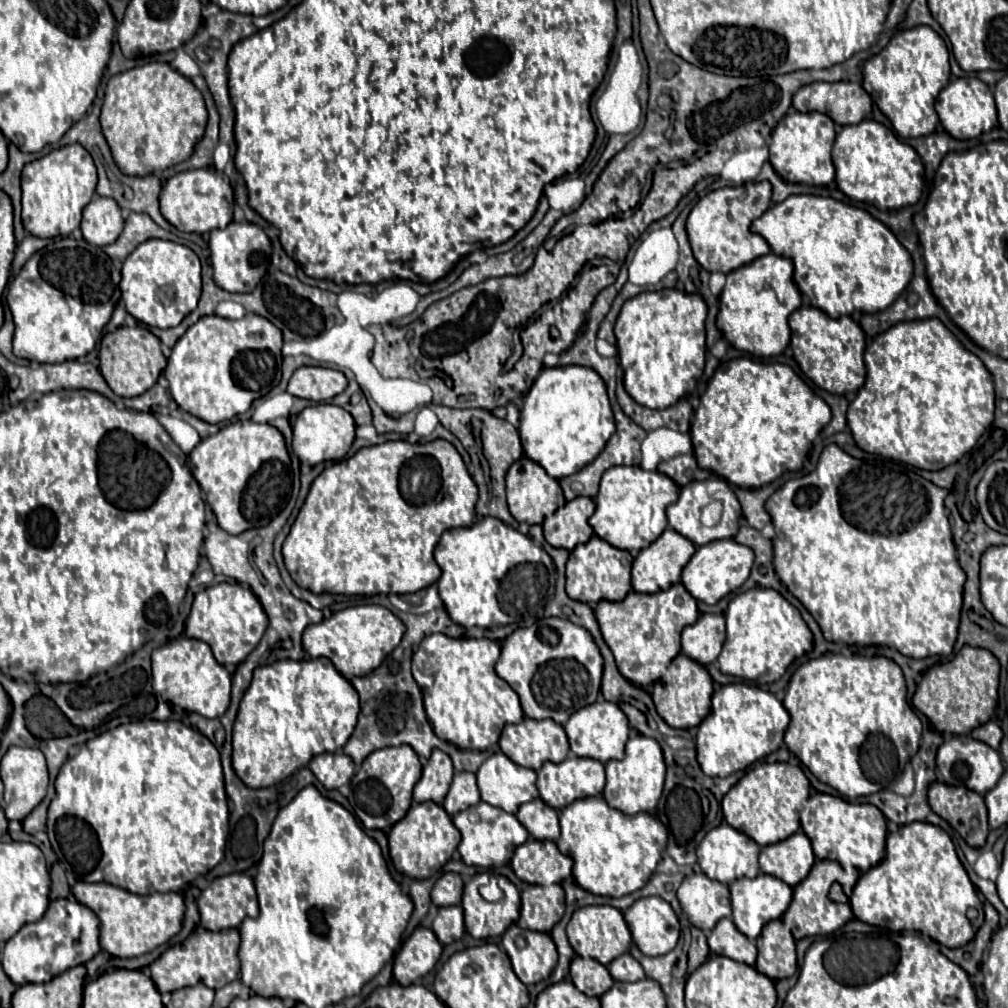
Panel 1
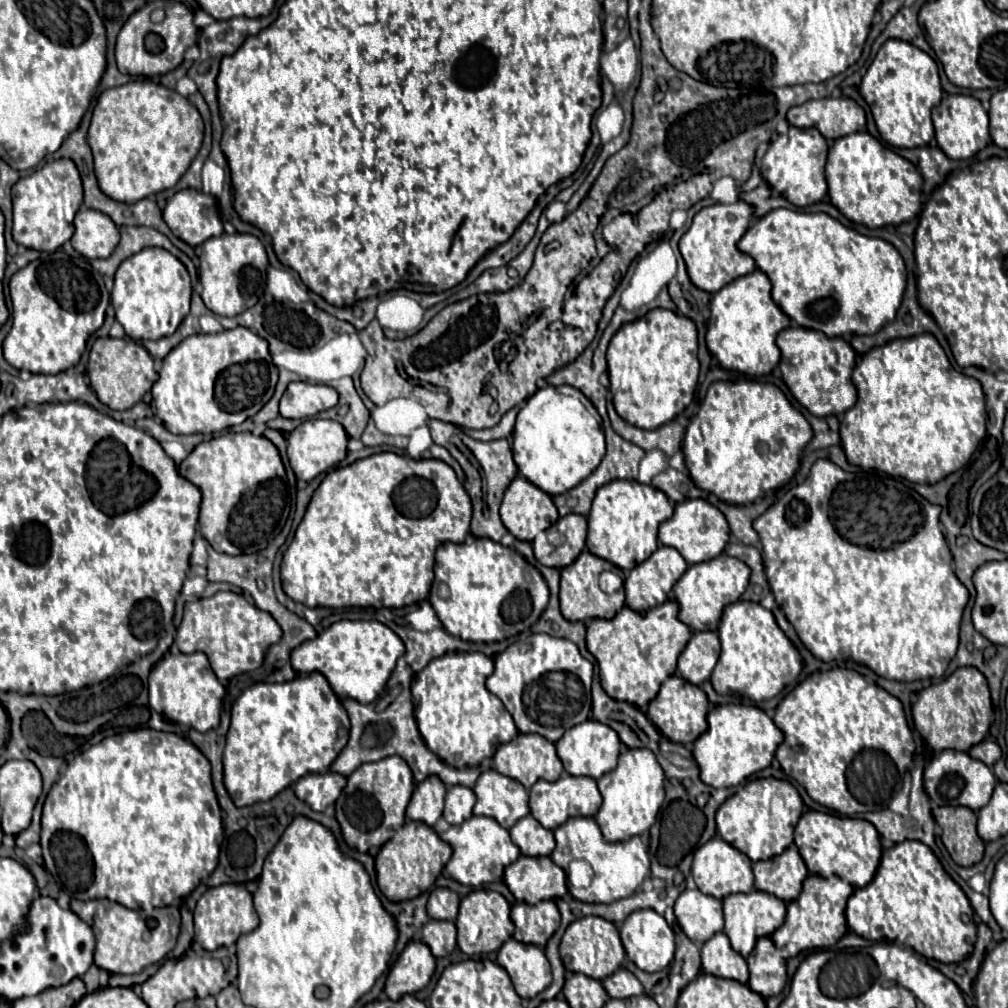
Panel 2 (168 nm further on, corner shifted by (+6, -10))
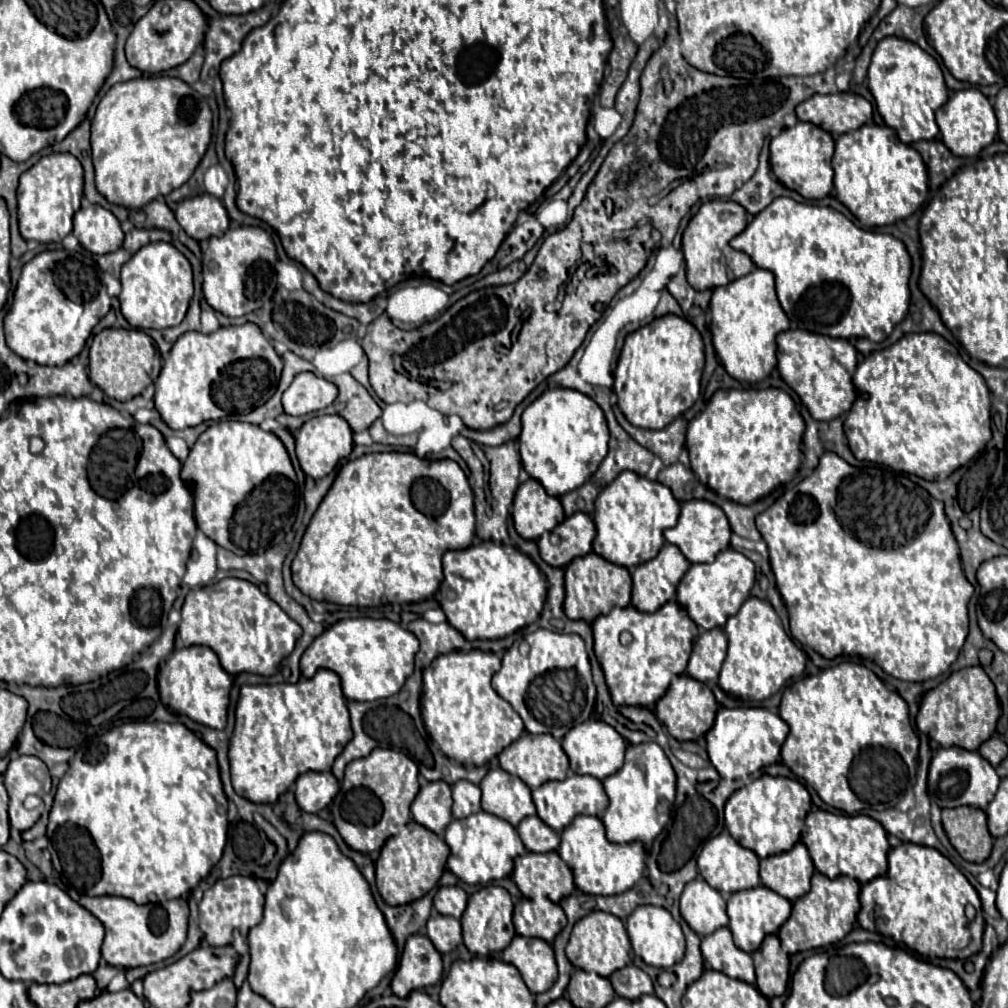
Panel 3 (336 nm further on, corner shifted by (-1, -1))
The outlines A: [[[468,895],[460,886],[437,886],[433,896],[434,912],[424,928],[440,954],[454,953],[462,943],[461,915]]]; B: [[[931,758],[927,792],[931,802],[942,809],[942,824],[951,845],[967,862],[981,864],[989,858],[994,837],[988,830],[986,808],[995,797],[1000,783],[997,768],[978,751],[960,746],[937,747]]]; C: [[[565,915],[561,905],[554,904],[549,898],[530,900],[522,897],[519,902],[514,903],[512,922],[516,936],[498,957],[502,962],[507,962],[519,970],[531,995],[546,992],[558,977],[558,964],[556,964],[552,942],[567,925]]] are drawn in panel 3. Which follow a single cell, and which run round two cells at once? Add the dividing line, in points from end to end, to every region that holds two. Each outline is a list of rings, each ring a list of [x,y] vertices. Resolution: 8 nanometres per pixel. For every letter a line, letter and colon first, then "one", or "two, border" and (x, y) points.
A: two, border (434, 911), (447, 915), (459, 919)
B: two, border (942, 809), (944, 807), (971, 805), (985, 811)
C: two, border (516, 935), (540, 937), (551, 943)

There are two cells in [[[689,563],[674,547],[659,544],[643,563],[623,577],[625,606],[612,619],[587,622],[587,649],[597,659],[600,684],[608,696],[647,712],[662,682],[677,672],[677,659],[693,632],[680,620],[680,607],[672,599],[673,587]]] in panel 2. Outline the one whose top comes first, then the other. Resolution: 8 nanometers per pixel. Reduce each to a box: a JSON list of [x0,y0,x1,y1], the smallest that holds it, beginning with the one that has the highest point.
[[623,544,689,611],[587,599,693,712]]

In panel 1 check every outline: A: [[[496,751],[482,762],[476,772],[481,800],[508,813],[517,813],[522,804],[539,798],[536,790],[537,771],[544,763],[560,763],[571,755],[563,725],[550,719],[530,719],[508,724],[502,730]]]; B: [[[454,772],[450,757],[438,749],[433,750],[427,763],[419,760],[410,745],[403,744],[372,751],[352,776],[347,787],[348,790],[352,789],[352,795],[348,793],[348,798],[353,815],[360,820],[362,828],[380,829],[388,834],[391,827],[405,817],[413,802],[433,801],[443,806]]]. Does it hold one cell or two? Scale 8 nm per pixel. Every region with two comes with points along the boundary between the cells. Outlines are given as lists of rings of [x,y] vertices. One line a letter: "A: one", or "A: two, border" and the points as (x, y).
A: two, border (497, 750), (503, 752), (513, 762), (531, 768), (536, 772)
B: two, border (424, 763), (421, 774), (412, 788), (413, 801)

